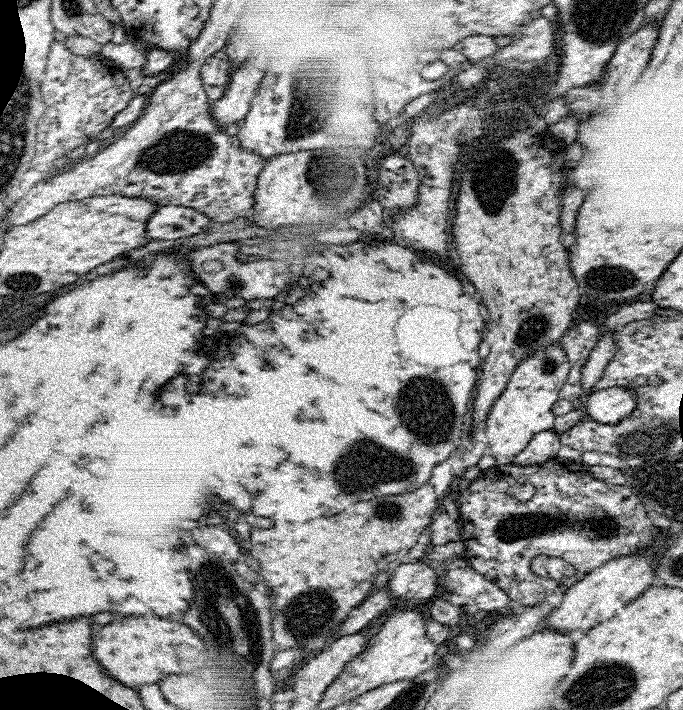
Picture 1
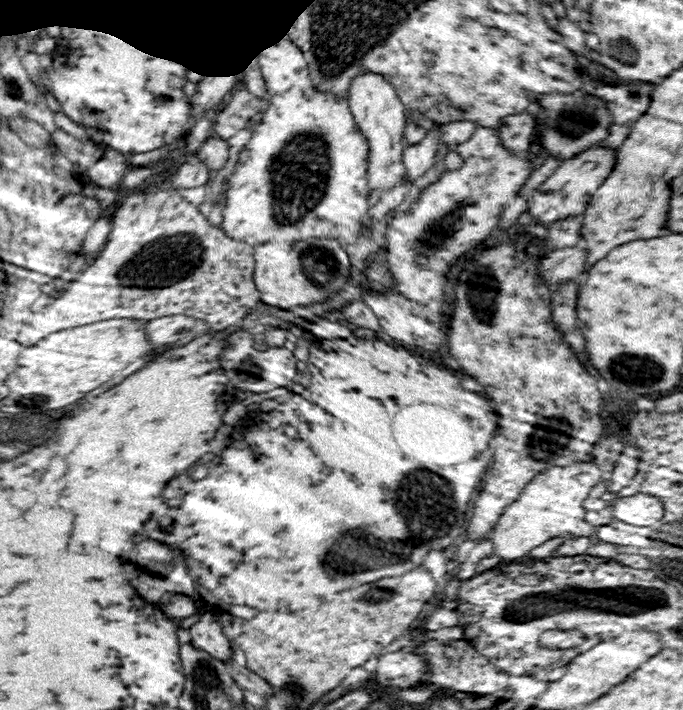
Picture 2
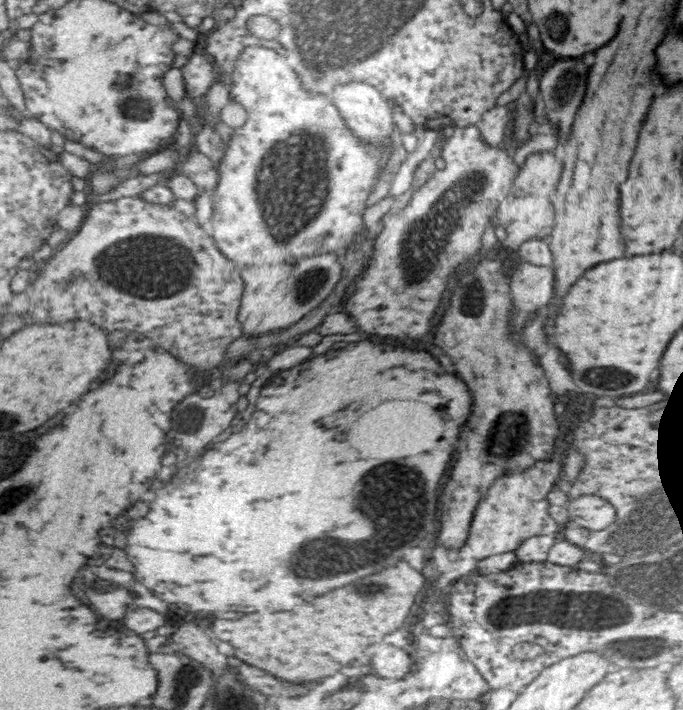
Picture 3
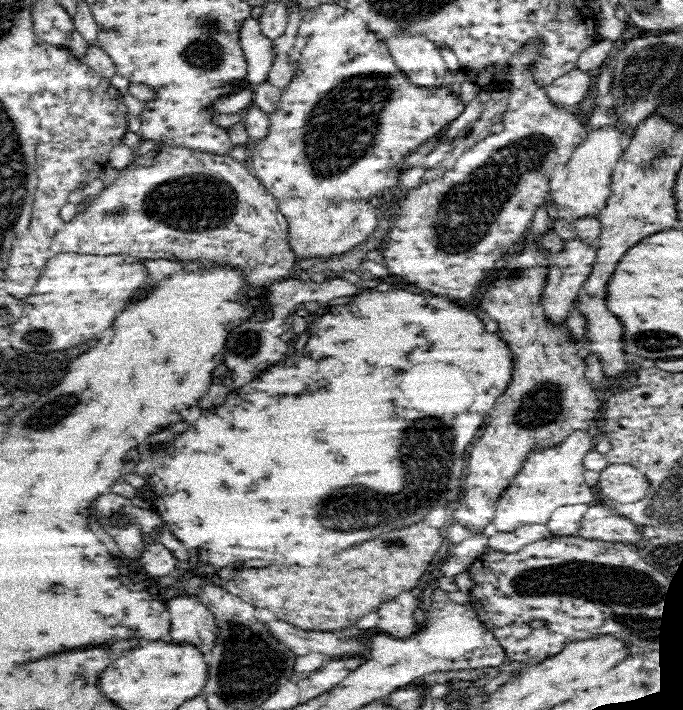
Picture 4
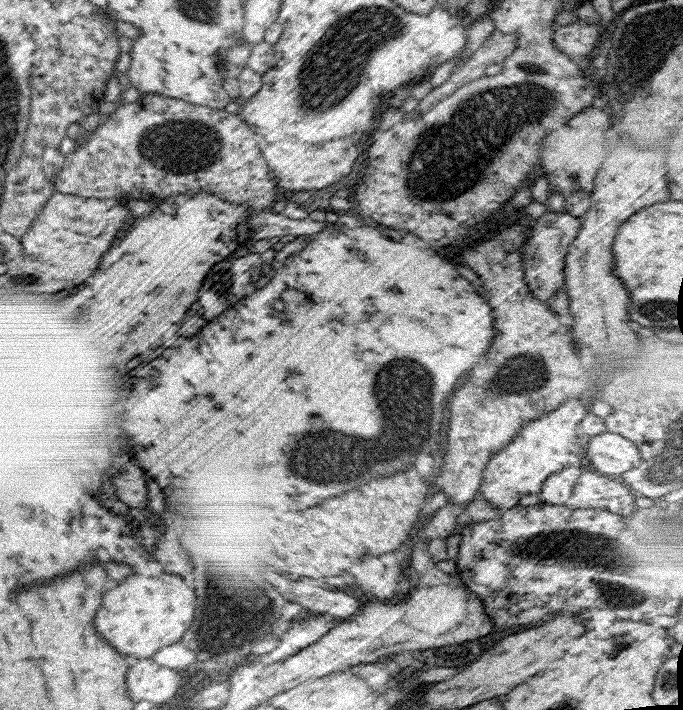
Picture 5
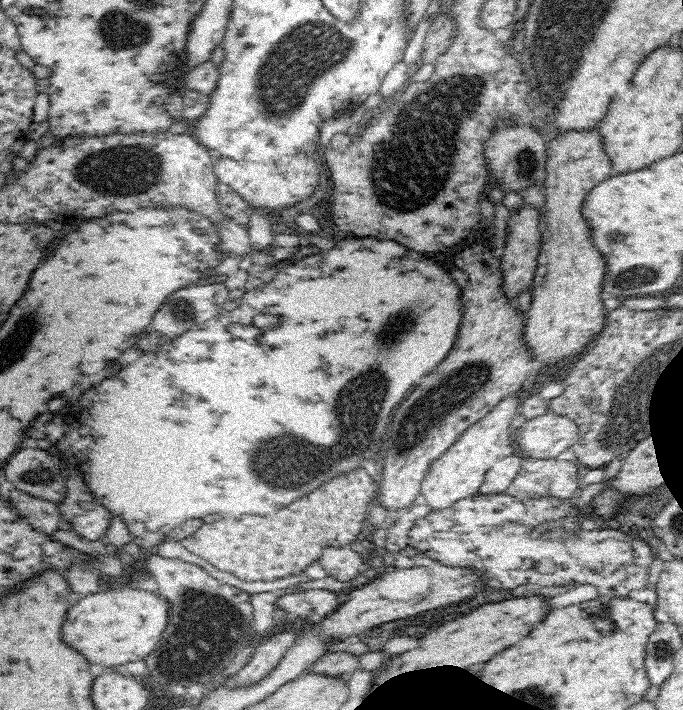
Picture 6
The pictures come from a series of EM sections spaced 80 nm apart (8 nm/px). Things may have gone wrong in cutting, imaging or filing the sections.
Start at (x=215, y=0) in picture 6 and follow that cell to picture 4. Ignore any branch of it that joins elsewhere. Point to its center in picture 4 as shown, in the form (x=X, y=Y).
(x=258, y=51)

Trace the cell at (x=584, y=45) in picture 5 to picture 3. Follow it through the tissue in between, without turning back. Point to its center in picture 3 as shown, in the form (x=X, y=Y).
(x=493, y=127)

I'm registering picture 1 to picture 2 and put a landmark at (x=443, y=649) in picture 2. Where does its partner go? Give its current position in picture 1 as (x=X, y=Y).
(x=445, y=563)

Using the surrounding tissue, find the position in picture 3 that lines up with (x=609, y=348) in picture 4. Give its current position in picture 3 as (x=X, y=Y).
(x=568, y=386)

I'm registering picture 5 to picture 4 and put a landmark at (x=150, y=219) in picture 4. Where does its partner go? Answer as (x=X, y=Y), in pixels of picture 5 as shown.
(x=141, y=159)

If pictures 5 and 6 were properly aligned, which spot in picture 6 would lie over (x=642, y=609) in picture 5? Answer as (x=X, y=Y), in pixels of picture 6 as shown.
(x=619, y=579)

